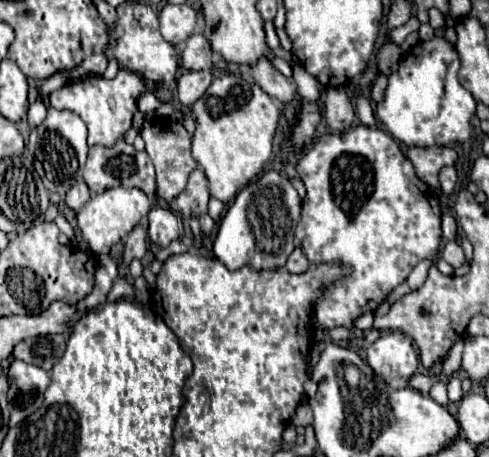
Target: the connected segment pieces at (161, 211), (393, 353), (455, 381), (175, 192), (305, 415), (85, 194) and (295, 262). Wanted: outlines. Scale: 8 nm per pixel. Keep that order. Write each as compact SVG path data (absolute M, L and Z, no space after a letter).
M154 207L148 213L148 239L156 245L170 245L174 239L180 239L182 217L170 207Z
M386 331L368 347L368 365L386 379L410 379L418 367L418 355L408 335L400 331Z
M452 375L450 381L448 381L448 397L452 403L460 403L462 399L462 385L460 385L460 377L458 375Z
M152 125L142 129L140 135L144 137L144 143L146 143L146 153L148 157L152 159L154 167L156 167L156 183L158 183L158 195L164 199L164 201L172 201L176 199L184 187L186 187L186 181L188 181L188 175L196 169L196 161L192 159L192 153L190 153L190 135L186 133L186 129L182 125Z
M304 403L304 405L300 405L298 407L298 411L294 413L294 417L292 417L292 423L298 427L298 425L310 425L312 423L312 411L310 411L310 407Z
M78 181L76 185L72 185L72 189L66 193L66 205L74 211L78 211L86 201L90 199L90 191L88 191L88 185L84 181Z
M296 247L296 249L290 253L288 261L286 261L286 269L292 271L292 273L300 273L300 271L306 271L306 267L308 267L306 255L302 253L300 247Z

